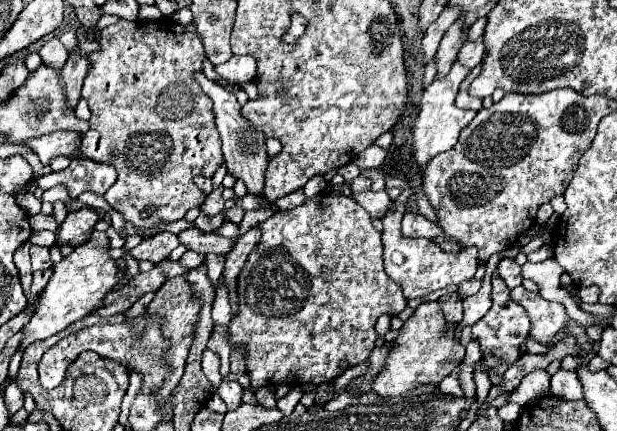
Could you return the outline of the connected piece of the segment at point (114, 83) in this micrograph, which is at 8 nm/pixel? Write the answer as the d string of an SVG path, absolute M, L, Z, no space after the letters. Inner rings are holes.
M159 19L159 21L153 21L153 23L147 23L147 21L119 21L119 23L109 25L101 31L99 43L101 43L101 51L91 53L91 73L87 73L87 79L83 81L83 89L81 89L81 97L87 99L89 109L91 109L91 129L81 137L81 153L87 159L99 161L99 163L109 163L117 169L119 177L117 177L115 185L111 185L111 189L105 193L105 201L111 207L115 207L117 211L121 211L125 221L131 221L135 227L139 227L141 237L149 237L149 227L153 227L155 223L183 219L183 215L189 209L203 205L205 193L193 183L193 177L197 177L197 175L213 177L213 173L217 171L217 167L223 161L221 145L219 145L219 131L215 129L215 117L211 117L211 101L207 101L207 97L203 97L203 91L199 89L199 85L195 85L195 77L191 77L191 73L195 69L201 69L201 61L205 57L203 45L199 45L199 37L197 37L193 25L179 25L171 19ZM143 211L149 211L149 217L143 217Z

